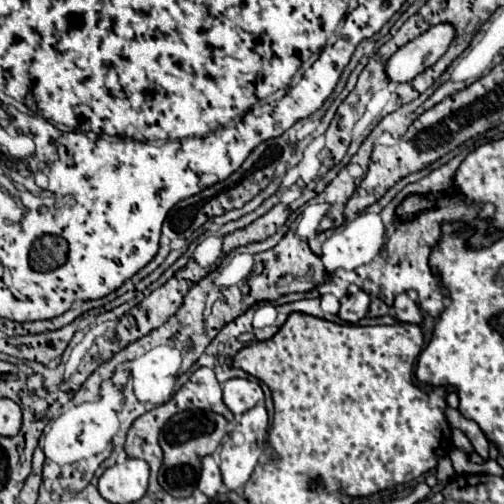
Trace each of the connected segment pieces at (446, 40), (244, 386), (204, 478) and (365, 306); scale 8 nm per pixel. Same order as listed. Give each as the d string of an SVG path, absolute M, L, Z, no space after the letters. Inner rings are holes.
M449 24L431 26L425 34L401 46L385 64L385 74L391 82L409 82L425 68L433 66L449 48L455 30Z
M231 378L223 384L223 402L239 418L243 412L263 402L263 390L257 382L247 378Z
M205 456L205 458L201 458L201 478L199 478L199 490L201 490L205 496L213 498L213 496L219 492L221 484L223 484L223 480L221 480L219 466L217 466L217 462L213 460L213 456Z
M359 290L357 294L349 294L341 300L341 310L339 310L339 318L345 322L359 322L365 314L369 312L369 296L367 292Z

